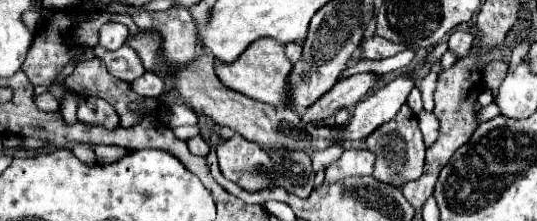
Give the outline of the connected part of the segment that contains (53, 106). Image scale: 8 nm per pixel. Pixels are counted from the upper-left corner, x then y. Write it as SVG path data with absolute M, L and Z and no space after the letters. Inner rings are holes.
M48 92L36 95L34 97L34 102L40 110L45 112L55 112L59 110L58 101Z

